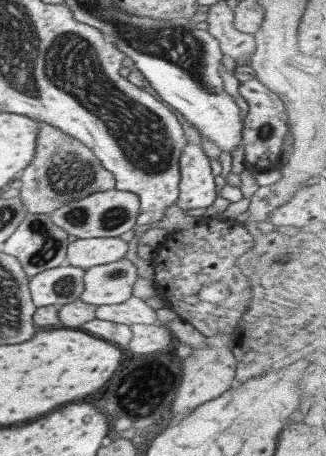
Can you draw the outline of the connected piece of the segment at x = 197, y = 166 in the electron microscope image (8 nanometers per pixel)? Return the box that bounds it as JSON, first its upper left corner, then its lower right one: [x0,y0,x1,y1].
[176,144,215,211]

